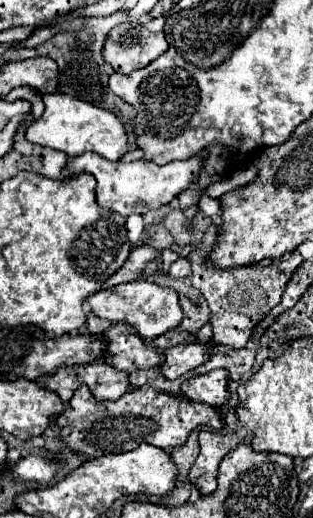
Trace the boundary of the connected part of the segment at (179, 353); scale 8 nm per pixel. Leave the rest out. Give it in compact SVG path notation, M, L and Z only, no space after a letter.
M200 341L170 347L164 351L166 363L162 365L162 371L168 379L178 379L180 375L202 365L206 357L210 357L210 351L212 351L210 343L200 343Z

